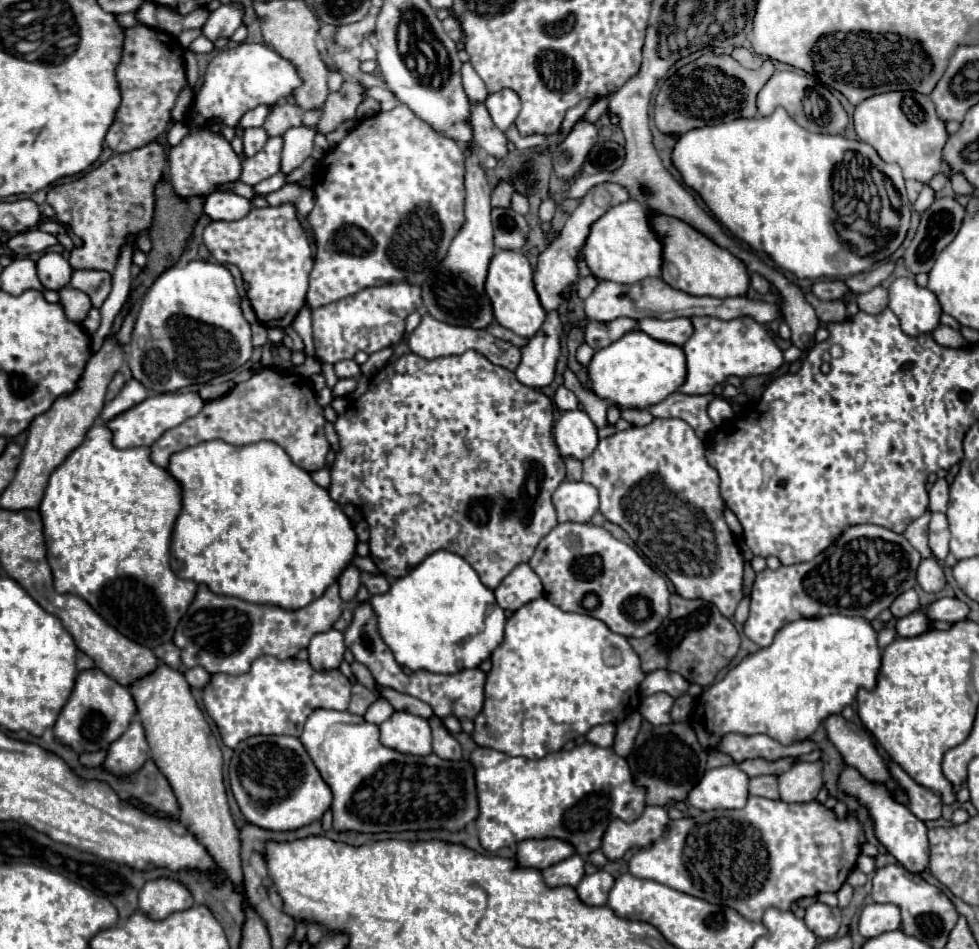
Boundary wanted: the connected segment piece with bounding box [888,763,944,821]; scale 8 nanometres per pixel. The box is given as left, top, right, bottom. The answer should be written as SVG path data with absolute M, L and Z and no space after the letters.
M896 763L888 765L892 777L896 779L896 783L908 793L910 803L908 809L922 821L936 821L942 817L942 797L936 795L934 791L918 785L910 775L906 775L906 771L902 771Z

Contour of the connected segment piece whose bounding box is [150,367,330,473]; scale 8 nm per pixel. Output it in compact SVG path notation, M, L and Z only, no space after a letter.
M264 367L262 371L254 373L248 381L238 383L228 395L214 401L206 401L202 411L194 419L186 419L186 423L180 423L178 427L166 431L162 439L158 439L150 447L150 459L158 467L166 469L172 453L198 445L202 441L222 439L232 445L274 441L290 455L290 459L298 467L306 469L308 473L316 473L326 467L326 455L330 453L330 443L324 435L324 425L324 411L316 403L314 389L310 389L304 377L274 367Z

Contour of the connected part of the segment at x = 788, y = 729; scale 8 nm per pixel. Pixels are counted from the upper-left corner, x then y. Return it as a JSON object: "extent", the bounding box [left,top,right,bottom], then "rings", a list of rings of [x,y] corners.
{"extent":[692,615,880,747],"rings":[[[828,615],[824,619],[798,619],[784,625],[776,633],[770,647],[746,655],[736,667],[726,673],[722,681],[710,685],[710,689],[702,693],[702,697],[696,701],[692,727],[704,747],[718,747],[720,735],[726,733],[766,733],[778,743],[790,745],[796,739],[806,739],[814,735],[828,715],[842,713],[842,709],[854,701],[858,687],[872,689],[876,685],[878,669],[880,649],[876,643],[876,631],[862,617]]]}

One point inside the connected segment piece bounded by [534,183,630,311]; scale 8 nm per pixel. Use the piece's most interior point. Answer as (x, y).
(556, 271)

